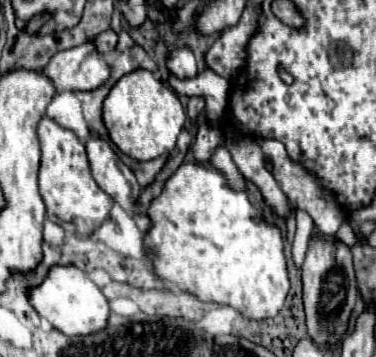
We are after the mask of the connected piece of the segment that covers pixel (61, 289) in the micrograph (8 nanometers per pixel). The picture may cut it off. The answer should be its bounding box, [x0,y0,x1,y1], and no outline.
[30,267,110,337]

